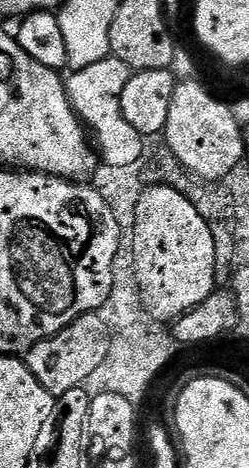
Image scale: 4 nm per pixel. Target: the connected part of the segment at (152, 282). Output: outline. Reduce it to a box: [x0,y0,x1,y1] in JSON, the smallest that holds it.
[131,185,217,319]

